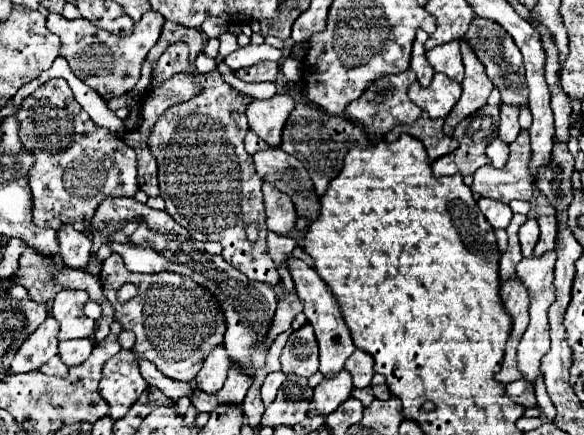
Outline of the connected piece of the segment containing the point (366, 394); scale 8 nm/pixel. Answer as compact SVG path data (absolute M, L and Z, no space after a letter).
M367 386L367 388L353 388L353 390L351 390L351 396L357 398L357 400L361 400L363 406L369 406L369 404L373 402L373 398L375 398L371 386Z

